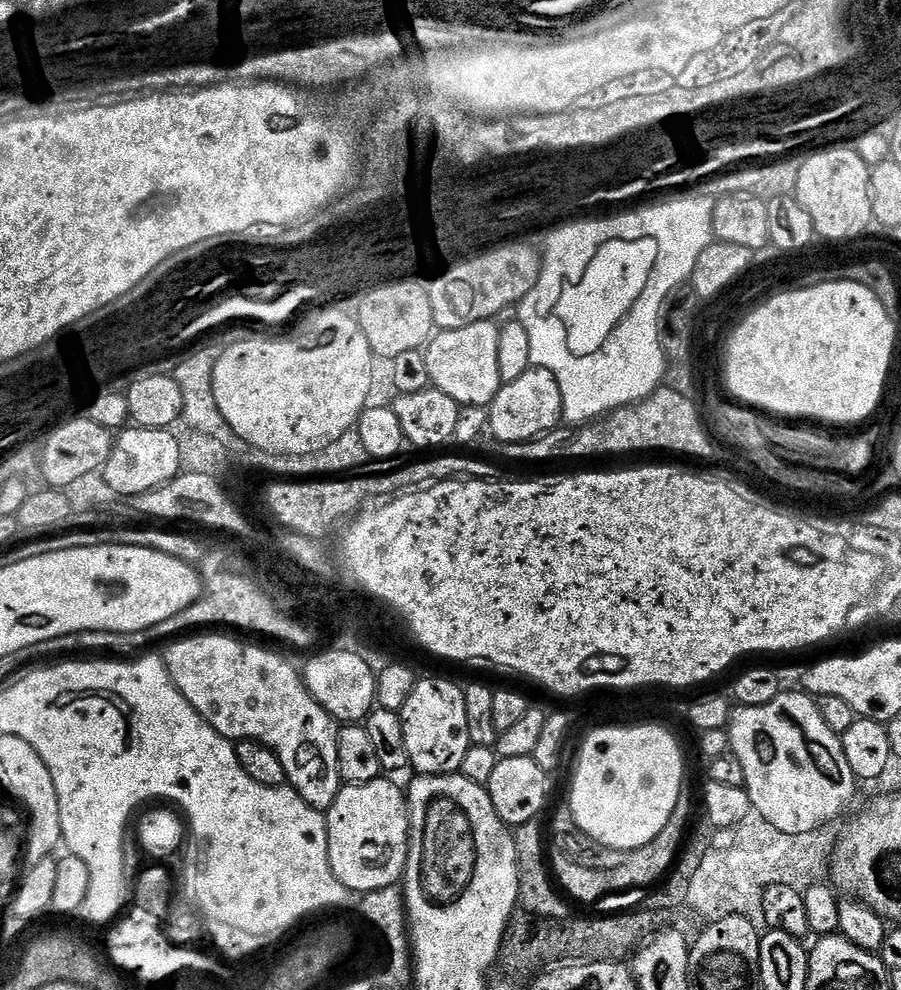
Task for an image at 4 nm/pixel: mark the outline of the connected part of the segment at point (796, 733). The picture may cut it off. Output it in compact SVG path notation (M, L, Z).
M781 691L780 695L774 698L774 702L766 702L766 706L750 706L749 708L743 706L737 707L735 711L731 713L731 719L728 721L726 731L730 741L730 752L736 755L742 764L742 771L745 775L744 787L748 790L748 797L750 798L754 811L762 814L762 818L766 818L766 822L770 822L770 826L778 826L778 830L782 830L782 834L820 832L825 826L831 825L828 824L831 820L838 819L840 811L851 802L852 795L855 794L856 787L858 787L858 781L854 773L850 770L850 762L846 762L846 754L842 750L840 737L834 734L834 730L830 730L830 726L826 726L826 722L822 722L819 703L803 691Z

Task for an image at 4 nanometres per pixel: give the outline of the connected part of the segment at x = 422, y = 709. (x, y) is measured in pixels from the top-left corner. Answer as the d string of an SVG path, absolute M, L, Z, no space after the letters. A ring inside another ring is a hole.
M436 676L430 677L429 680L417 679L412 693L400 707L399 716L402 738L405 740L406 754L413 773L421 776L450 776L459 773L462 760L473 745L470 730L466 730L464 689L459 683L456 685L452 680L439 680Z

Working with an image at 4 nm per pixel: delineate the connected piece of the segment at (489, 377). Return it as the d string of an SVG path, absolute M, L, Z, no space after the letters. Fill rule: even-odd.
M495 319L474 322L461 329L437 331L423 349L426 370L430 370L431 387L450 394L465 409L487 409L501 388L498 374L498 338L500 328Z

